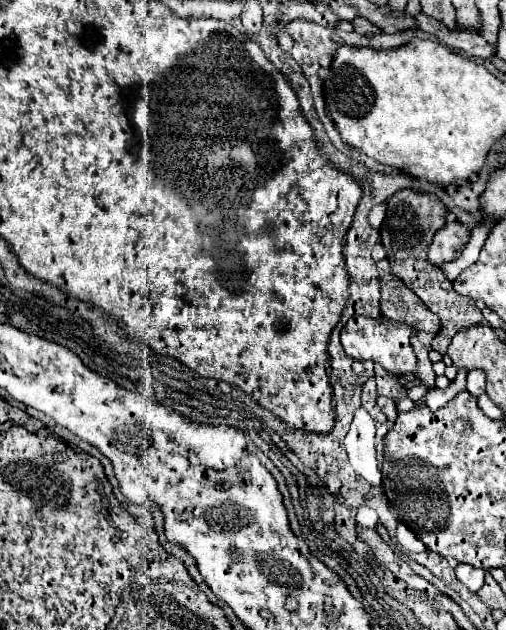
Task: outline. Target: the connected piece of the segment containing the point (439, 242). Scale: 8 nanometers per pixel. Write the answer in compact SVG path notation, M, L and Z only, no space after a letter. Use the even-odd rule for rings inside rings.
M447 223L435 233L427 251L427 261L431 261L431 265L451 261L455 259L455 251L461 249L461 245L465 245L467 241L469 241L469 229L465 229L459 223Z

